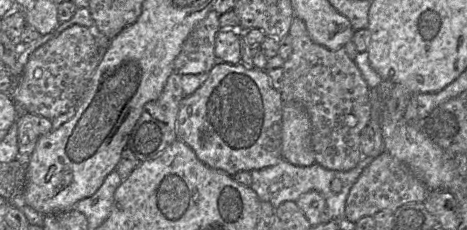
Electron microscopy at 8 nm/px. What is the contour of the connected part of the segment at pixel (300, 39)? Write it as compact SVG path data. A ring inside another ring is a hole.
M296 16L288 35L291 37L292 53L282 67L282 100L299 104L309 116L315 163L329 170L349 171L362 159L360 133L370 122L370 88L344 46L329 50L315 43L304 21Z

